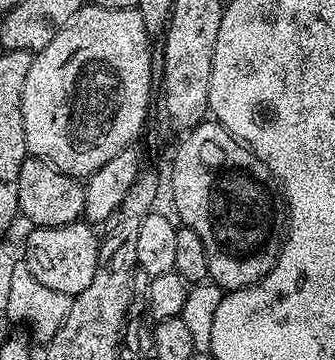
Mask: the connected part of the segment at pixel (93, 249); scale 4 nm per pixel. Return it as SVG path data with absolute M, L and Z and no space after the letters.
M78 220L62 226L39 226L30 229L25 238L25 255L23 261L31 270L32 276L53 288L56 292L63 292L75 296L91 284L95 276L95 264L99 260L99 234L92 225L84 220Z

